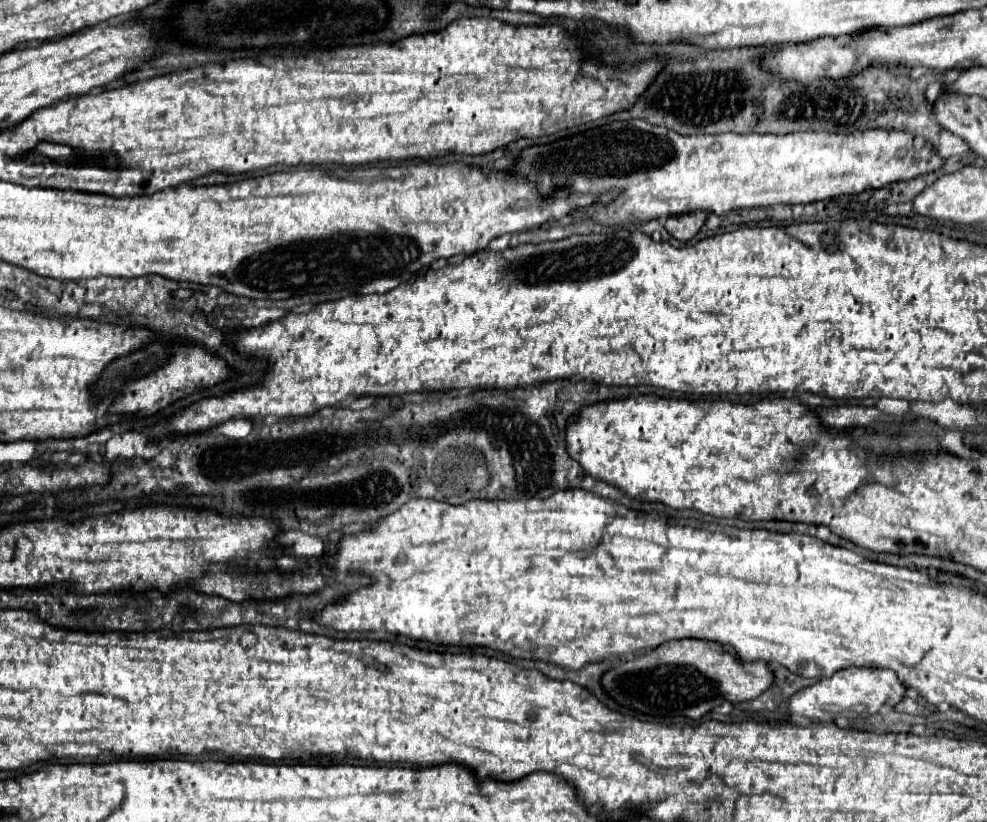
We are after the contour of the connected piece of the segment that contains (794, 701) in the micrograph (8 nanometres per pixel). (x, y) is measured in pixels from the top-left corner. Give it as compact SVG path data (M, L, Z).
M839 670L831 678L821 678L817 684L803 688L793 698L789 698L789 714L805 716L813 722L833 722L837 718L857 720L865 714L873 716L881 710L897 706L905 696L905 690L907 688L901 686L901 682L897 682L897 674L893 674L893 670Z

